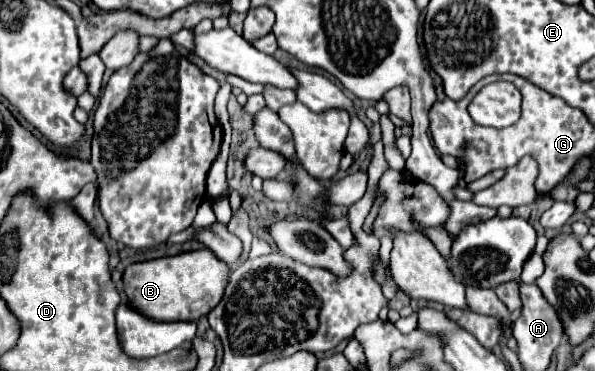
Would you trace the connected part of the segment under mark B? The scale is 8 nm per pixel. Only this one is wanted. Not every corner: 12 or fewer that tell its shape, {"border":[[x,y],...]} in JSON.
{"border":[[201,248],[129,264],[127,304],[151,320],[199,320],[229,268]]}

